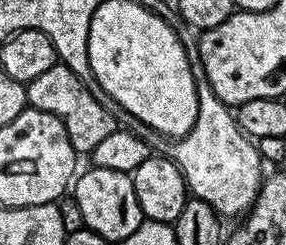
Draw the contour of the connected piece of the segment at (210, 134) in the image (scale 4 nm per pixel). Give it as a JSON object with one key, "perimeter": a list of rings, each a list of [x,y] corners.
{"perimeter":[[[200,78],[198,88],[199,116],[196,124],[187,136],[168,142],[165,154],[181,169],[187,190],[194,198],[205,201],[220,217],[246,216],[255,204],[265,178],[264,160],[259,158],[258,146],[239,128],[232,108],[215,96],[209,81]]]}

